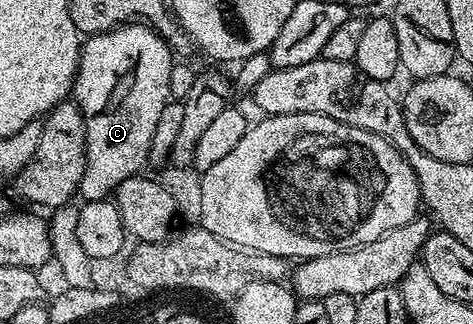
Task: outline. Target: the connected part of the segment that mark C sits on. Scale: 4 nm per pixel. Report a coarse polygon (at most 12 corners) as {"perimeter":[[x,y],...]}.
{"perimeter":[[126,23],[83,40],[84,201],[148,163],[174,52]]}

